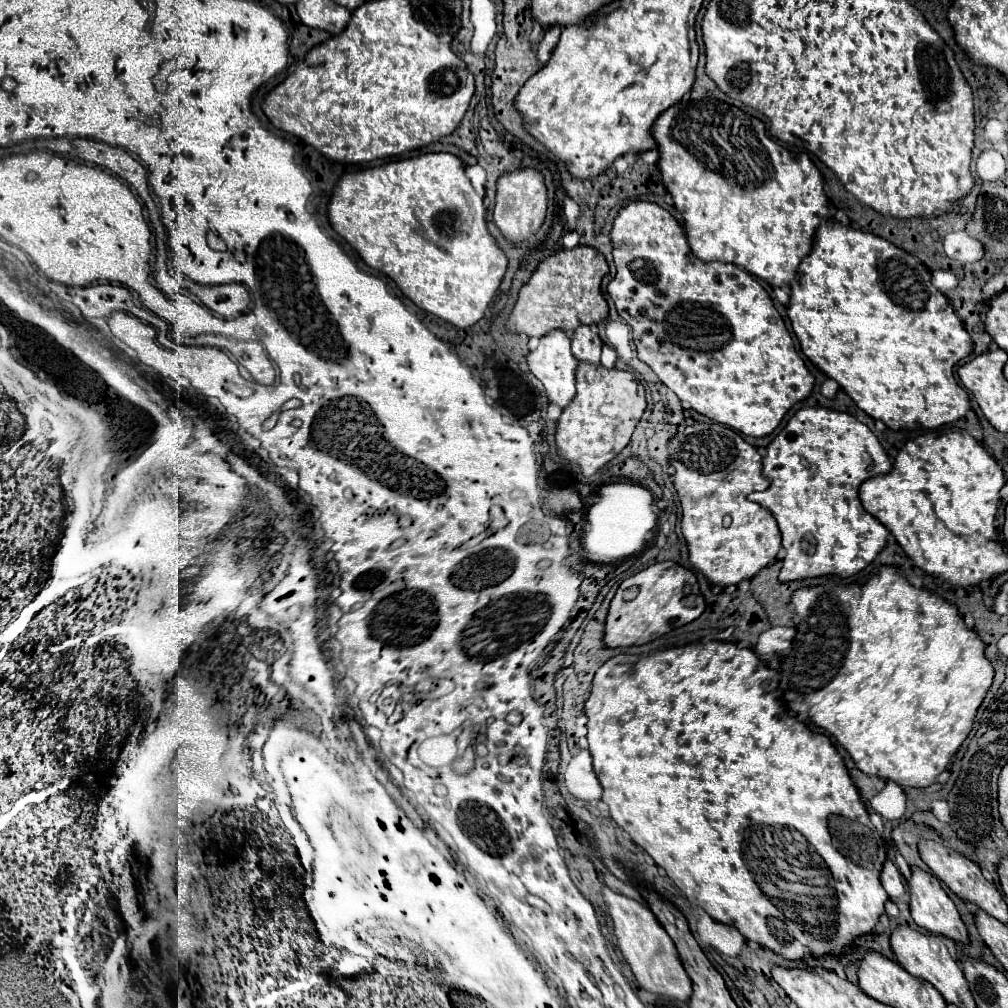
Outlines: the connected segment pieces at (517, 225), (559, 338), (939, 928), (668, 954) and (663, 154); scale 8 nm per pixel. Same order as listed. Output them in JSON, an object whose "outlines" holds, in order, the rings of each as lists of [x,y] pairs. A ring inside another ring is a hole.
{"outlines":[[[[535,169],[505,173],[497,181],[497,203],[493,211],[493,221],[509,245],[521,245],[531,235],[535,235],[537,229],[543,225],[545,209],[547,209],[547,189],[543,185],[543,177]]],[[[555,329],[545,337],[541,337],[539,345],[527,355],[527,365],[529,365],[529,371],[543,383],[549,403],[559,405],[561,409],[567,407],[567,401],[575,397],[575,371],[577,371],[577,361],[571,353],[569,335],[565,331]]],[[[911,867],[909,893],[911,893],[911,915],[919,927],[931,933],[941,933],[953,941],[961,943],[969,941],[967,929],[959,917],[955,903],[943,891],[935,875],[919,867]]],[[[609,887],[603,889],[603,897],[609,907],[609,915],[613,919],[619,949],[621,949],[625,961],[629,963],[639,987],[643,987],[645,991],[669,997],[669,999],[677,999],[681,1003],[689,1003],[689,999],[693,995],[693,983],[683,967],[683,961],[679,959],[673,939],[667,935],[667,931],[661,927],[661,923],[655,919],[655,915],[645,905],[641,905],[625,895],[613,893]]],[[[699,99],[699,101],[687,101],[687,103],[677,103],[673,107],[669,107],[667,111],[663,111],[659,115],[659,119],[655,121],[653,129],[651,129],[653,139],[659,145],[659,169],[661,169],[661,179],[667,187],[667,191],[673,197],[675,209],[683,215],[685,221],[685,233],[691,245],[691,251],[703,259],[703,261],[727,261],[727,263],[735,263],[739,267],[745,267],[749,273],[757,275],[759,279],[767,281],[771,287],[785,287],[789,285],[789,281],[793,279],[799,263],[805,259],[805,255],[811,251],[813,245],[813,235],[817,231],[817,227],[821,225],[823,219],[829,219],[829,209],[827,209],[827,197],[823,193],[823,181],[821,181],[821,173],[817,171],[817,167],[811,163],[811,159],[805,153],[793,153],[787,147],[783,147],[781,143],[777,143],[775,139],[771,139],[767,135],[765,123],[757,117],[747,115],[743,109],[717,101],[717,99]]]]}

